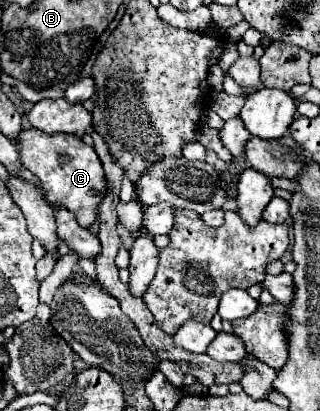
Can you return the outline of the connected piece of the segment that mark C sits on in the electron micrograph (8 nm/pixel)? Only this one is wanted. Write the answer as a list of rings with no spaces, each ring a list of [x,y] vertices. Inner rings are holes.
[[[24,129],[16,137],[16,145],[22,165],[40,179],[40,187],[46,199],[54,207],[62,207],[74,213],[82,227],[90,227],[98,215],[98,205],[106,195],[104,169],[94,149],[74,135],[46,135],[38,129]]]

